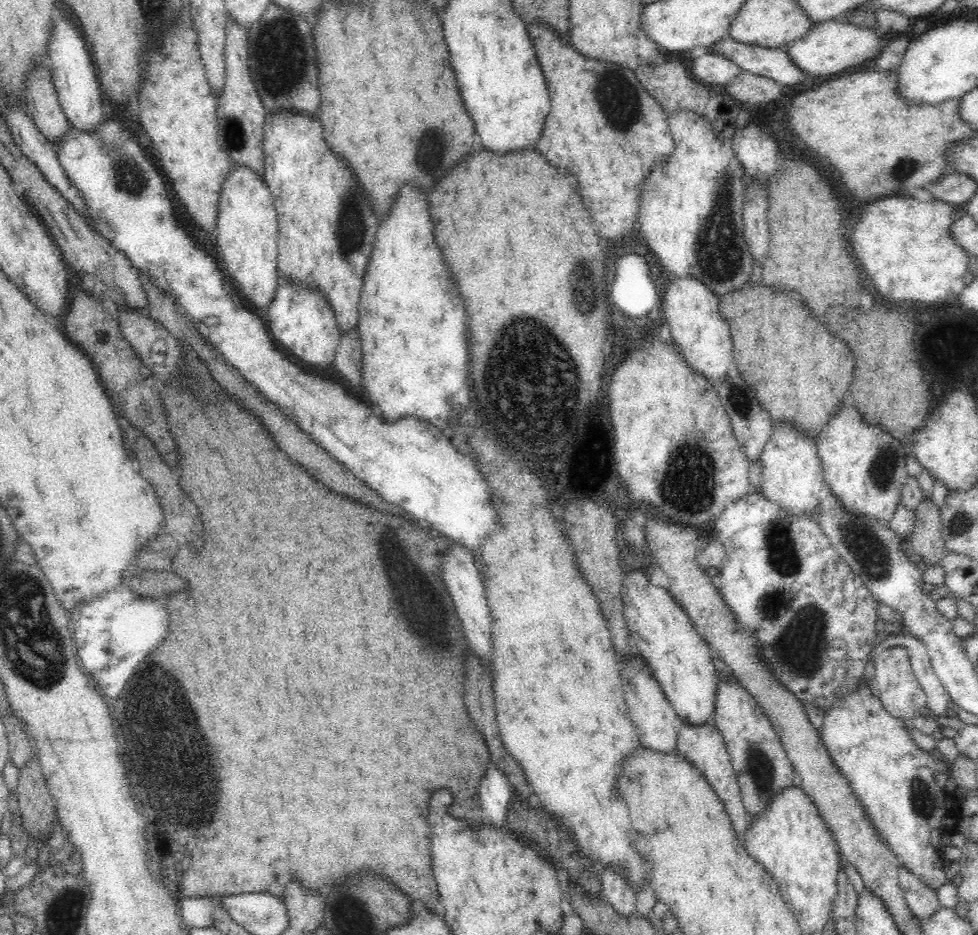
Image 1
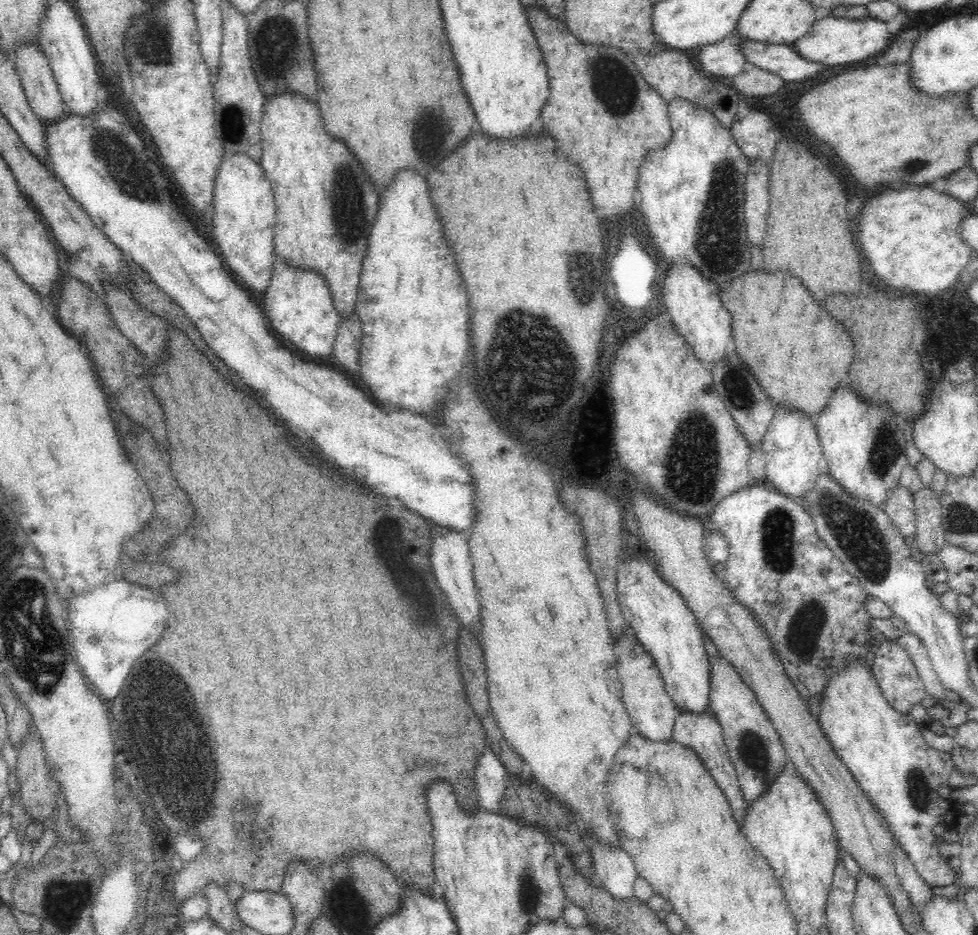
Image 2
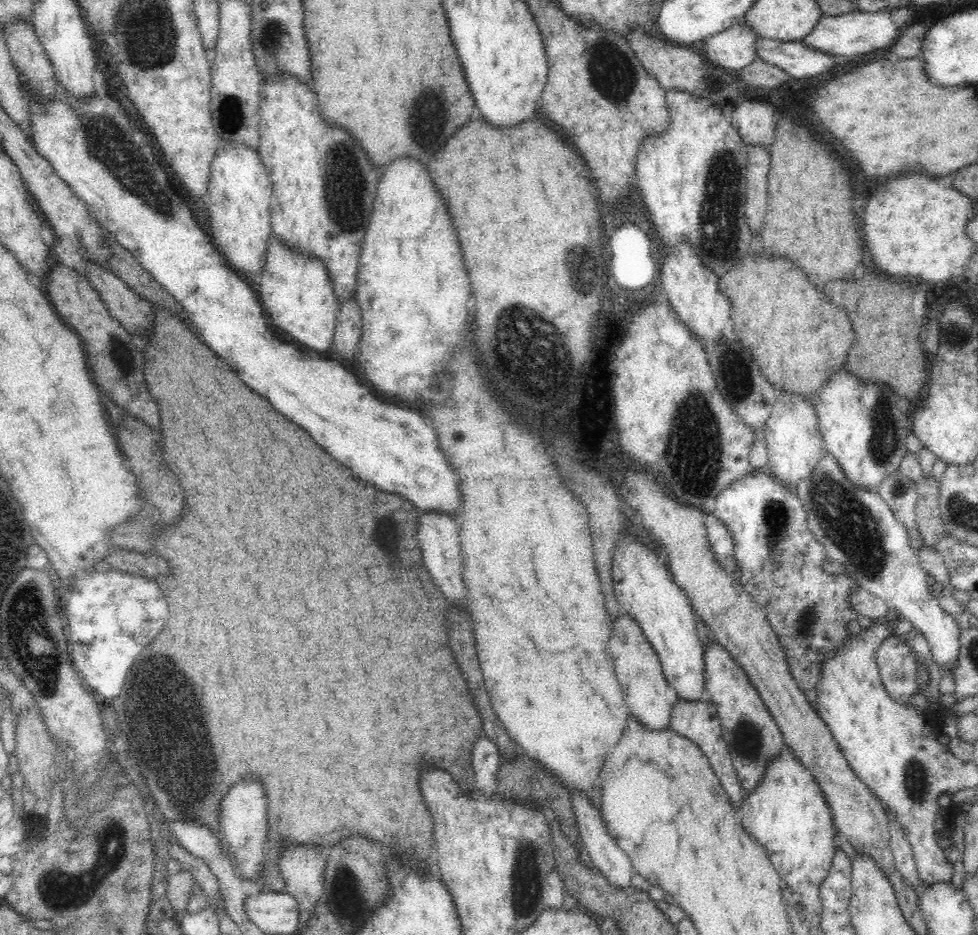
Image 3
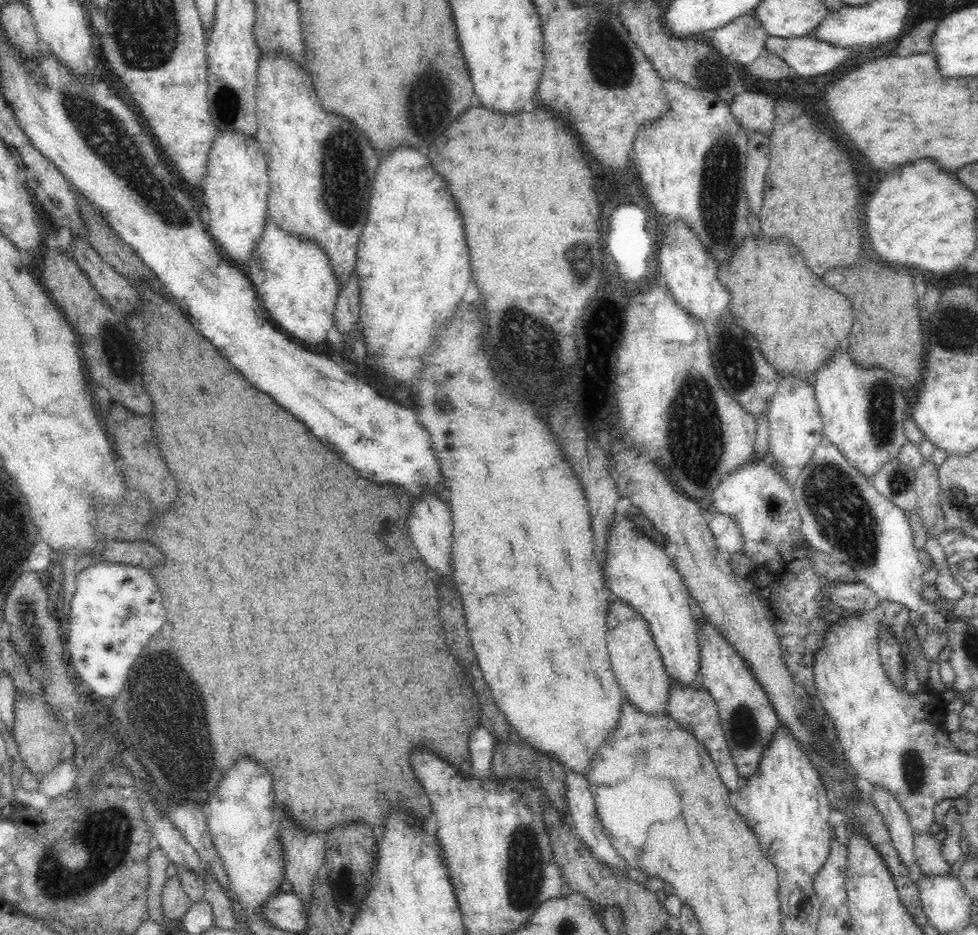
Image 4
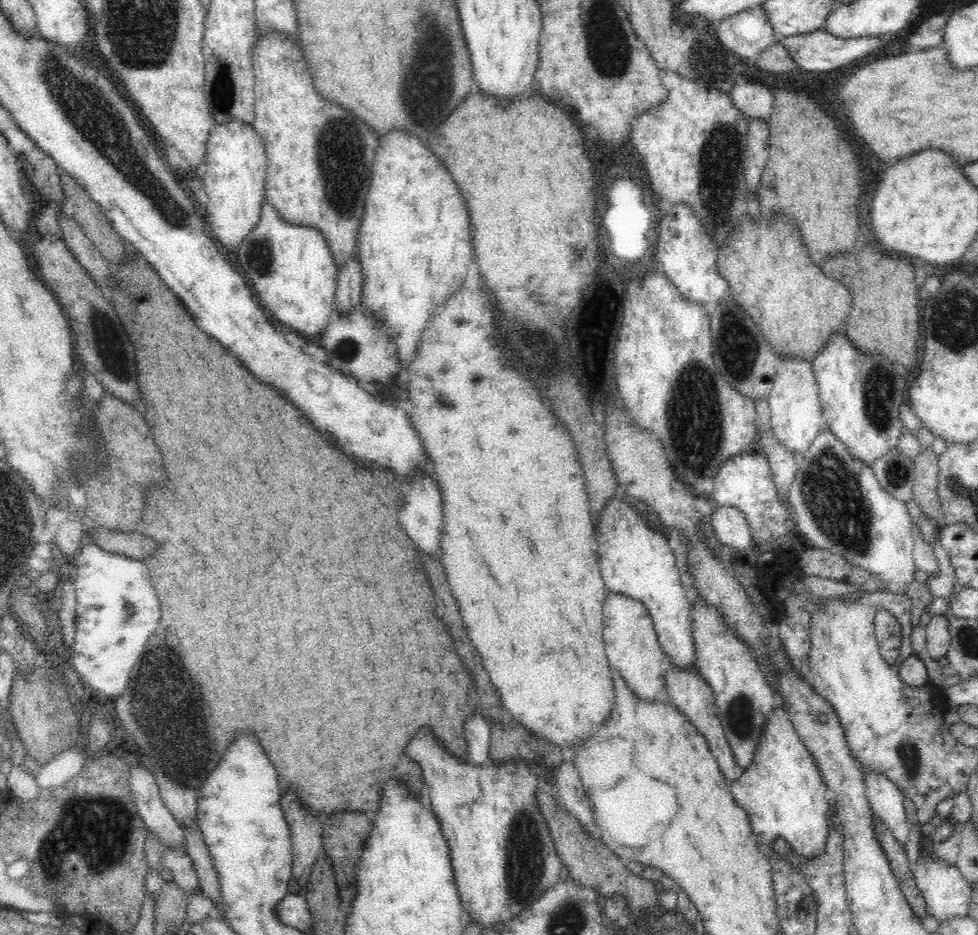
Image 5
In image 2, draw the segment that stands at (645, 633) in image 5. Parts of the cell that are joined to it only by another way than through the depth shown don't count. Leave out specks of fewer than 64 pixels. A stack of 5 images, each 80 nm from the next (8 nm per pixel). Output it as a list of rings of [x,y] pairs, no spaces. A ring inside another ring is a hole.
[[[626,627],[620,640],[614,643],[614,655],[617,662],[617,674],[624,690],[624,704],[630,714],[630,720],[638,734],[648,741],[668,742],[673,740],[673,726],[679,712],[666,693],[659,670],[648,652],[637,642],[634,630]]]

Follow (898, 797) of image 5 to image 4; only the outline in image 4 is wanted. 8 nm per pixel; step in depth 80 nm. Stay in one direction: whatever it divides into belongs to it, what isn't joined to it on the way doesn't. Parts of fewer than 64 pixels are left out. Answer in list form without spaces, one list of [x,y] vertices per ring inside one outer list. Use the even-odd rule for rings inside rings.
[[[873,786],[869,795],[876,810],[880,811],[884,817],[892,839],[892,847],[896,849],[900,863],[906,865],[906,869],[910,870],[915,862],[914,839],[912,827],[908,825],[908,817],[904,813],[904,808],[896,801],[896,797],[892,797],[892,793],[888,793],[888,790],[882,787]]]

